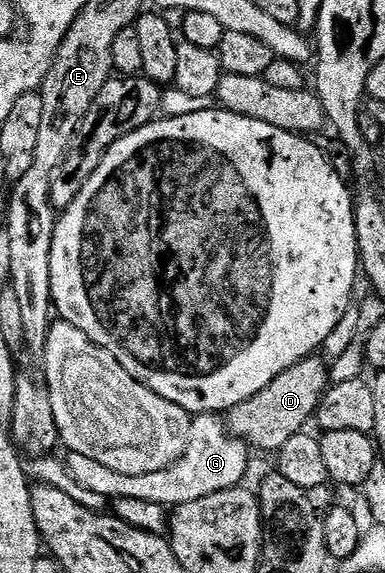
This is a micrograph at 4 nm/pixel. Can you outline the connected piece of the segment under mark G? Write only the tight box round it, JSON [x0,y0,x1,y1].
[65,414,248,509]

